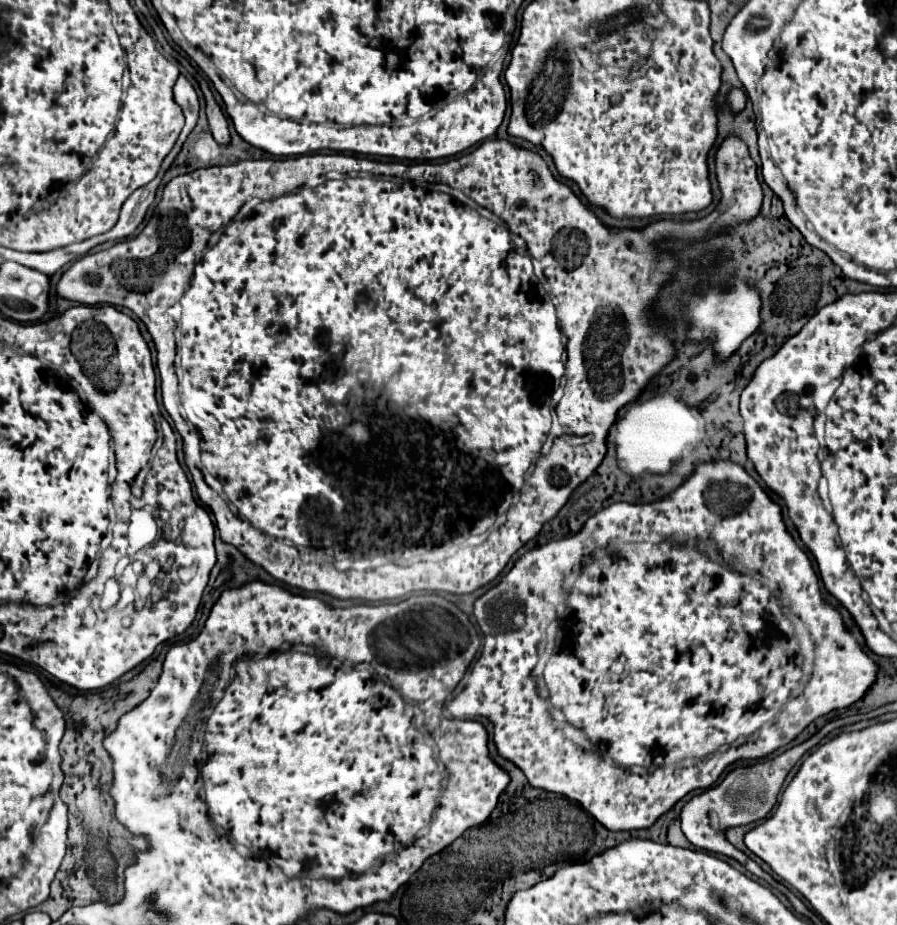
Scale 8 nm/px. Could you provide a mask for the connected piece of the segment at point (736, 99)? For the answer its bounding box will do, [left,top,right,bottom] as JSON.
[727,88,747,114]

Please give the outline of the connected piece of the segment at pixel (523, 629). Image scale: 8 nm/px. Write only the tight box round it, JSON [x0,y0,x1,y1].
[447,460,879,830]

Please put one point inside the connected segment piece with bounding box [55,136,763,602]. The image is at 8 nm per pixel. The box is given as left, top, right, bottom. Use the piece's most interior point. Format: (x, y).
(305, 353)

